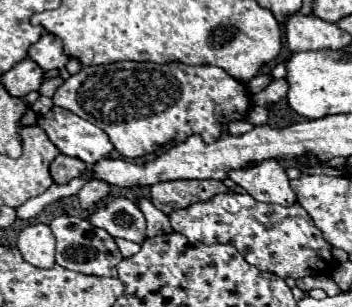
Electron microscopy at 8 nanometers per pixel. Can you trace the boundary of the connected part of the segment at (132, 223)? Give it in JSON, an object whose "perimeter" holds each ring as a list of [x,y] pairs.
{"perimeter":[[[113,198],[109,204],[95,210],[89,222],[107,230],[113,238],[125,238],[137,244],[145,240],[145,216],[127,198]]]}

